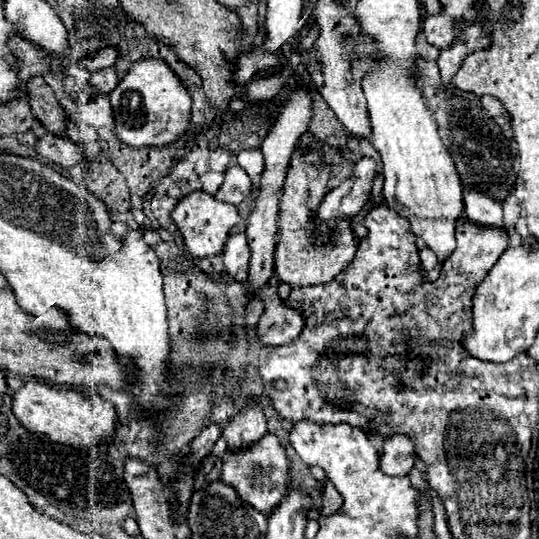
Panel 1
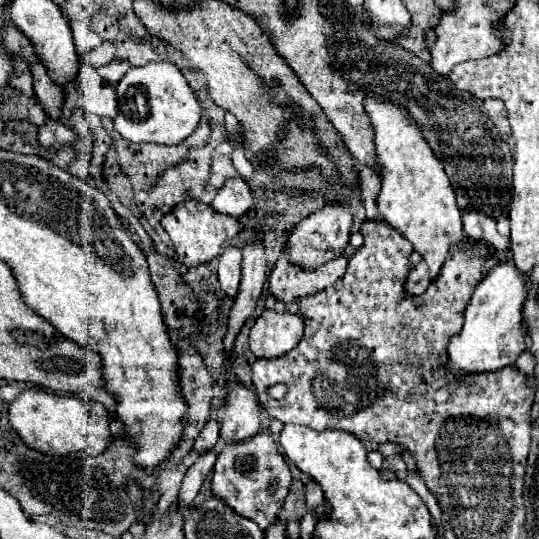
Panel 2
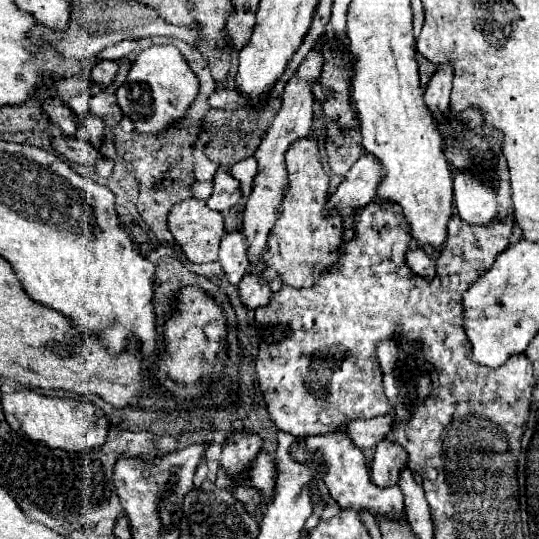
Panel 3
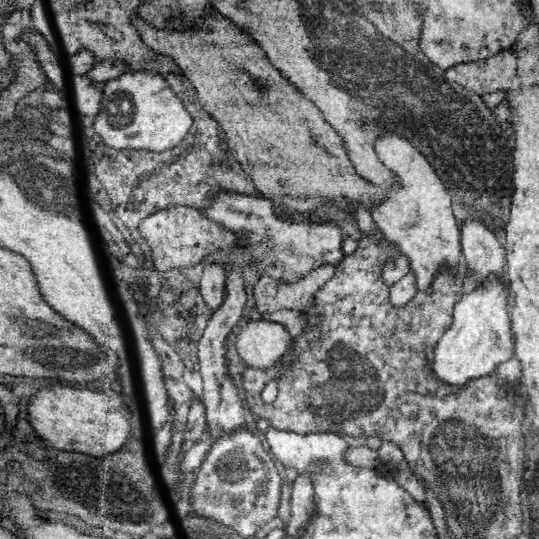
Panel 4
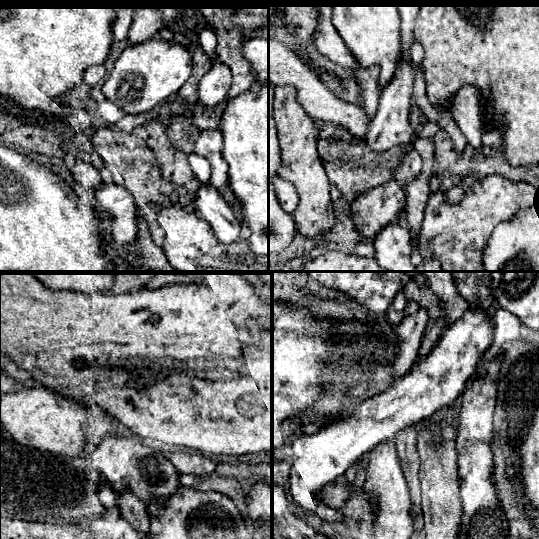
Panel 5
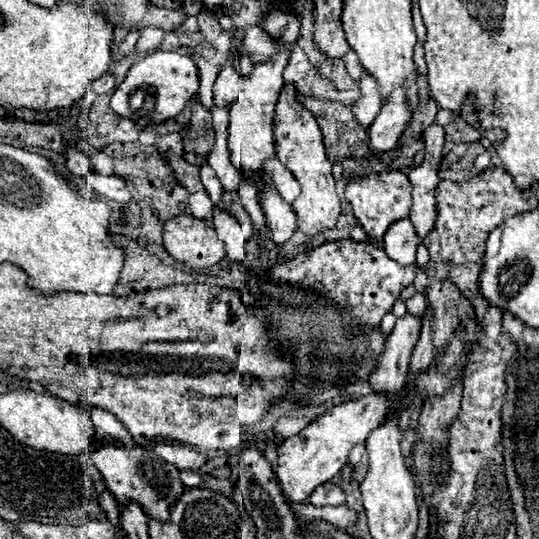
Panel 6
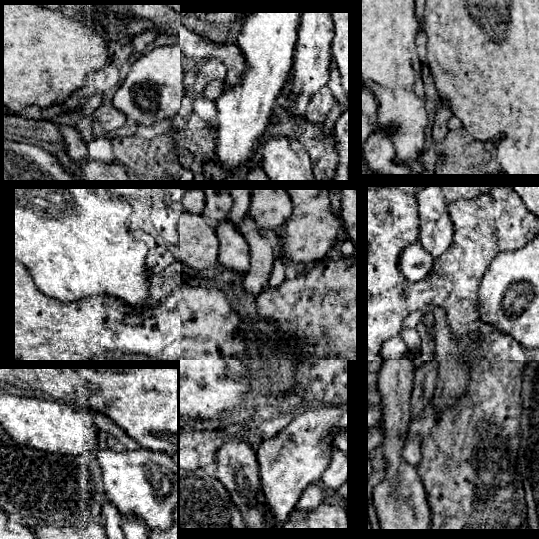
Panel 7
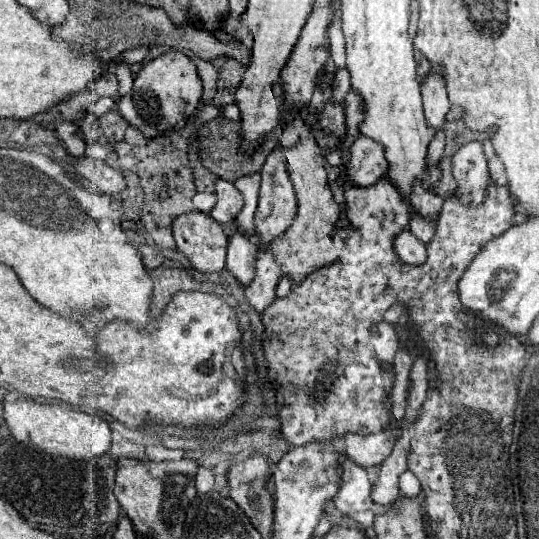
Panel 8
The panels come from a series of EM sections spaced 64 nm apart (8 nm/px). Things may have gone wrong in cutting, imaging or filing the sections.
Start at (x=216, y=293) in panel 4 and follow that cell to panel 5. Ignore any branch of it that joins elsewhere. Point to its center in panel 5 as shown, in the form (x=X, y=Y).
(x=226, y=224)

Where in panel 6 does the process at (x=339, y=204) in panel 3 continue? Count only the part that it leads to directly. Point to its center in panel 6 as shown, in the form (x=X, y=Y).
(x=384, y=133)

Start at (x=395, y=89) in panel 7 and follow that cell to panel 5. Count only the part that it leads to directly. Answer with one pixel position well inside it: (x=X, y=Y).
(x=366, y=15)

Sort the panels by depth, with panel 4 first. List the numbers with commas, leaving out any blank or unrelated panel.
4, 2, 1, 3, 8, 7, 6, 5

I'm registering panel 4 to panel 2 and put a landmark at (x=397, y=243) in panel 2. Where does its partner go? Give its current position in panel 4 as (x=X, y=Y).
(x=389, y=245)

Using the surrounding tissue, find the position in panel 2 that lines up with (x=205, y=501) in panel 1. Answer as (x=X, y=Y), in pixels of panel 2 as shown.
(x=199, y=508)

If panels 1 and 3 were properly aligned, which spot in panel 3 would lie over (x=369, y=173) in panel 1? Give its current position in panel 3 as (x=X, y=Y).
(x=363, y=180)

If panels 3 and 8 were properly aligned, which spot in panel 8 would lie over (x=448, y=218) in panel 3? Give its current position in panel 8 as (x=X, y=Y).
(x=443, y=207)

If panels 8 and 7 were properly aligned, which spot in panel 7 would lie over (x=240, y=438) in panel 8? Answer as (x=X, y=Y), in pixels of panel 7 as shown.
(x=222, y=416)

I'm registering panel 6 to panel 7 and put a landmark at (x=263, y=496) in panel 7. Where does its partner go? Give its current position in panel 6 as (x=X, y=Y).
(x=275, y=496)

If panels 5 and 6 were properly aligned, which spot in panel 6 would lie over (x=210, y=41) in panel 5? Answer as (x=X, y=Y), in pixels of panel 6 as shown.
(x=220, y=52)

